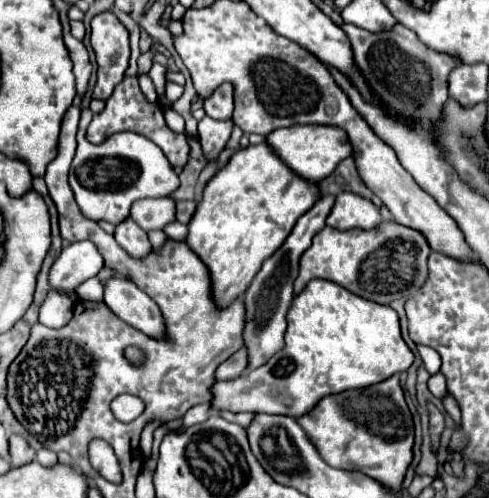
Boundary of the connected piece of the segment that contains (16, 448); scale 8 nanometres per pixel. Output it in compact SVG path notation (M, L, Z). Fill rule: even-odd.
M9 435L9 451L13 467L21 467L35 459L35 449L21 435Z

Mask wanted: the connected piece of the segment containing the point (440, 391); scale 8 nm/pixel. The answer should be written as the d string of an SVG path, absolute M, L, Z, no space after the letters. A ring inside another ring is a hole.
M437 373L437 375L433 375L431 379L429 379L429 389L431 389L431 393L437 397L437 399L445 399L449 393L447 393L447 385L445 385L445 377L441 375L441 373Z

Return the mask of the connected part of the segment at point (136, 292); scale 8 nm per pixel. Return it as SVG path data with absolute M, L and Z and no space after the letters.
M123 277L105 283L105 299L109 309L127 325L153 339L165 339L165 319L157 303L135 283Z

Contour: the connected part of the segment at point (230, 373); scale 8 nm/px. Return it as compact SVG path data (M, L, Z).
M243 349L237 351L237 353L231 355L225 363L219 365L219 369L217 369L217 379L219 379L219 381L225 381L225 379L235 379L235 377L239 377L239 375L247 369L247 359L249 359L249 353L245 353Z

